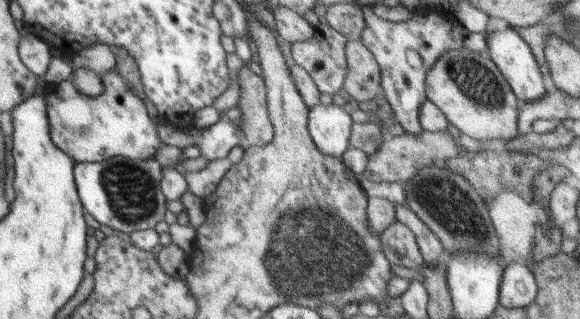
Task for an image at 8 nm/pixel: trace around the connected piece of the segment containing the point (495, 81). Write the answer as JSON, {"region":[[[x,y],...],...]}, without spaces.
{"region":[[[466,47],[444,51],[427,70],[426,98],[442,112],[448,123],[472,140],[503,144],[517,136],[516,98],[506,78],[485,50],[475,53]]]}

